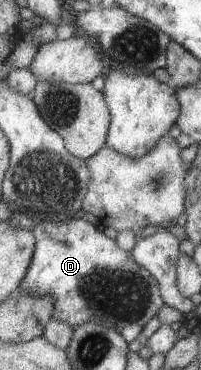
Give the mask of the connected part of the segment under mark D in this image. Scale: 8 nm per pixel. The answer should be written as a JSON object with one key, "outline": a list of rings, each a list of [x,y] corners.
{"outline":[[[39,217],[32,228],[35,239],[34,252],[31,263],[27,268],[19,287],[19,290],[29,295],[50,295],[53,297],[53,309],[51,319],[65,323],[72,330],[79,327],[85,321],[101,321],[107,327],[113,327],[121,333],[123,341],[129,343],[153,315],[156,315],[163,306],[157,281],[133,259],[132,253],[119,249],[114,239],[109,239],[103,232],[97,231],[95,226],[89,224],[85,218],[48,218]]]}

